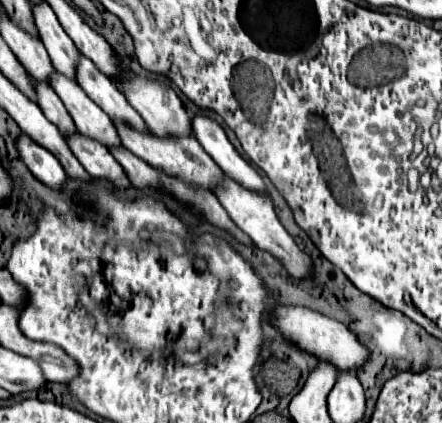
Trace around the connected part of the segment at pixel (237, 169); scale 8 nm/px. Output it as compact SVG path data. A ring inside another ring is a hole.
M191 115L191 127L195 139L201 143L201 147L213 157L213 161L227 173L237 179L243 187L253 187L255 191L265 191L261 175L235 151L235 147L229 143L223 127L207 117L207 115Z

